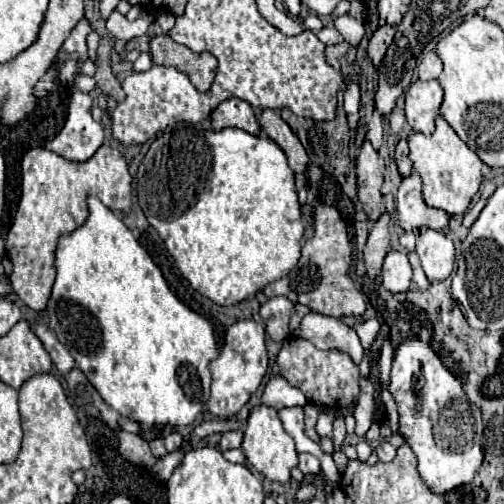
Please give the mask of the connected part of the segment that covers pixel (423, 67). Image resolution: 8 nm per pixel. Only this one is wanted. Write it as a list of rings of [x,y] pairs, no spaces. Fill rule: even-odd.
[[[429,51],[429,53],[425,53],[425,57],[421,59],[421,63],[419,63],[419,67],[417,67],[417,75],[419,75],[419,79],[437,79],[439,75],[441,75],[441,71],[443,71],[443,63],[441,63],[441,59],[437,57],[437,53],[435,51]]]

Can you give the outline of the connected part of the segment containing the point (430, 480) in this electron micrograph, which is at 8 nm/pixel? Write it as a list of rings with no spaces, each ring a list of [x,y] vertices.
[[[413,339],[413,341],[405,341],[397,347],[395,357],[393,357],[389,391],[391,391],[391,395],[397,403],[397,409],[399,409],[399,431],[403,435],[405,443],[417,455],[419,475],[427,483],[427,487],[435,495],[445,495],[445,493],[453,491],[455,487],[459,487],[459,485],[471,483],[475,473],[479,471],[479,467],[483,463],[481,411],[473,403],[469,403],[459,379],[453,377],[445,369],[441,359],[433,353],[433,349],[429,345],[425,345],[419,339]]]

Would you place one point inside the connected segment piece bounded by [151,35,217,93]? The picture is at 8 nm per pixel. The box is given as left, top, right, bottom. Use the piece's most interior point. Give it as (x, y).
(200, 69)

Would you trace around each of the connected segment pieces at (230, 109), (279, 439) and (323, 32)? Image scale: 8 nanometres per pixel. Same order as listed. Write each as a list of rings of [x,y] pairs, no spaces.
[[[227,99],[223,101],[213,113],[211,113],[211,123],[215,131],[235,127],[235,129],[245,129],[247,133],[259,135],[259,123],[255,119],[255,113],[247,101],[241,99]]]
[[[259,405],[251,411],[247,425],[245,425],[245,439],[243,439],[243,451],[247,461],[259,471],[263,473],[269,481],[275,483],[289,483],[291,479],[291,469],[297,467],[299,459],[297,459],[297,451],[295,451],[295,443],[293,439],[285,433],[279,415],[275,409]]]
[[[332,27],[322,28],[316,35],[325,45],[335,45],[342,41],[340,33]]]

